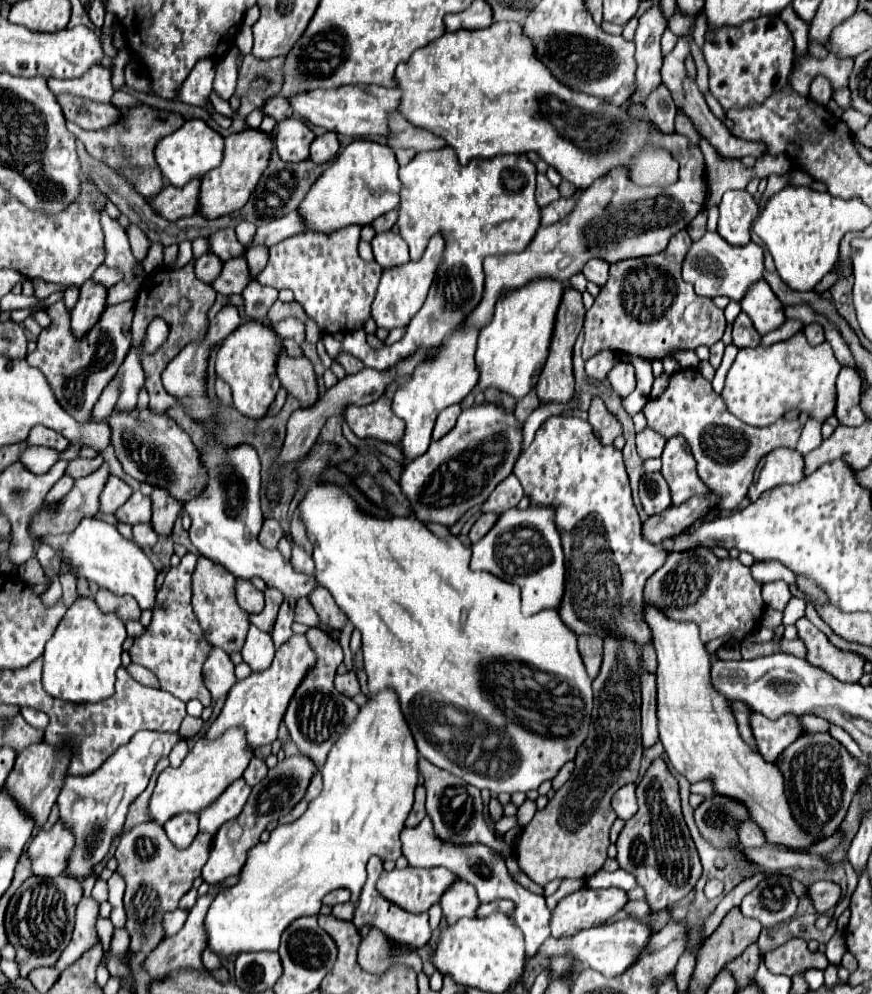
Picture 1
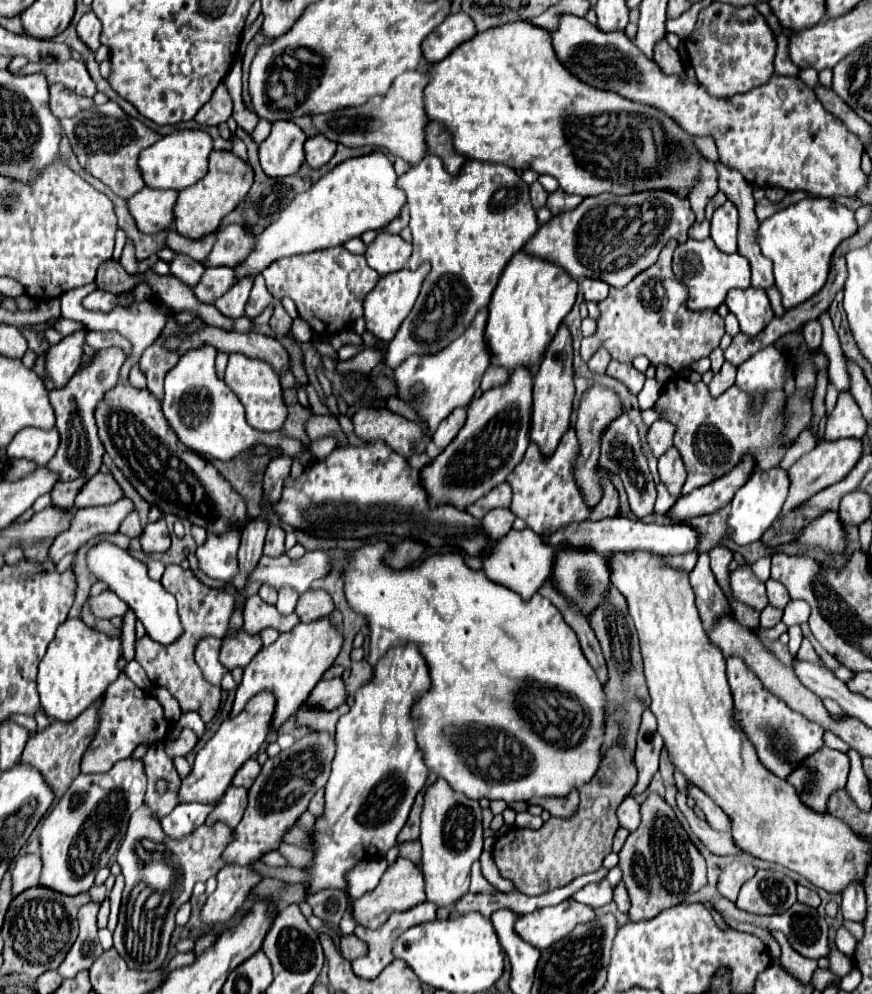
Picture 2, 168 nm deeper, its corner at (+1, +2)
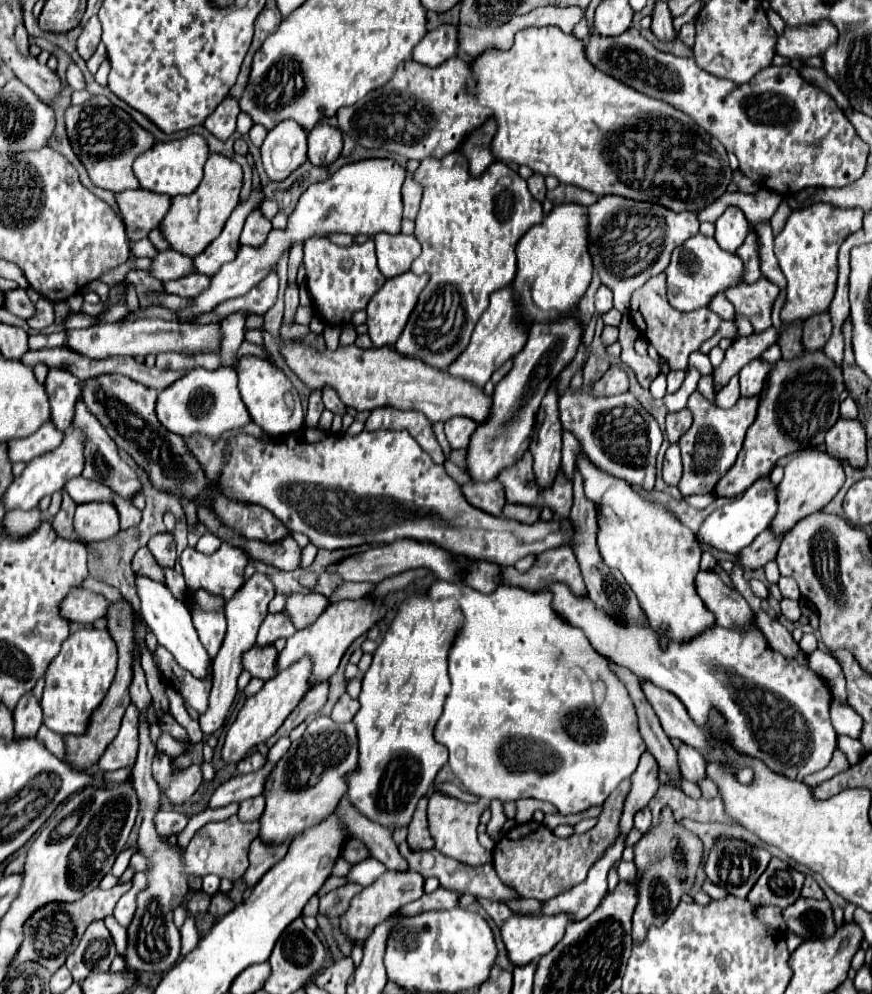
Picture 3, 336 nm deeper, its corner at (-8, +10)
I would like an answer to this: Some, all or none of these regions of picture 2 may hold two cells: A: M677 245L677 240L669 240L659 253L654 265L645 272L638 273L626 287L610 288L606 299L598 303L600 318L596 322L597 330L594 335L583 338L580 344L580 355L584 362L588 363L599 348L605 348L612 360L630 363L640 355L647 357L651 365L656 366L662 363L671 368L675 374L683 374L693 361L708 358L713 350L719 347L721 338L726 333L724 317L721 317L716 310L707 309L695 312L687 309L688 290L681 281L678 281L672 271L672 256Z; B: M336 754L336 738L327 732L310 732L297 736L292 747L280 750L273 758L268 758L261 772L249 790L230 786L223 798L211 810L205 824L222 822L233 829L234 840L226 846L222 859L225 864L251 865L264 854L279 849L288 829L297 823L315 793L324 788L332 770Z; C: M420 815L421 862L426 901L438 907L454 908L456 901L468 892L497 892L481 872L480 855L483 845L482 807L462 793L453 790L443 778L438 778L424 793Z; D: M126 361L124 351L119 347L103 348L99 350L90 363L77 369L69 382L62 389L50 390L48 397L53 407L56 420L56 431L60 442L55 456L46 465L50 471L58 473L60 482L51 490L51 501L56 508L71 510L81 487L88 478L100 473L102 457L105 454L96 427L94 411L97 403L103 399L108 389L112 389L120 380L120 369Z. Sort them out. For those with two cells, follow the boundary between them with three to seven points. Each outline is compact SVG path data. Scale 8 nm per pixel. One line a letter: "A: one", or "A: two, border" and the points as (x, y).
A: one
B: two, border (248, 790), (247, 803), (234, 829)
C: two, border (477, 861), (471, 866), (469, 871), (470, 891)
D: two, border (87, 478), (85, 476), (78, 476), (72, 480), (60, 482)

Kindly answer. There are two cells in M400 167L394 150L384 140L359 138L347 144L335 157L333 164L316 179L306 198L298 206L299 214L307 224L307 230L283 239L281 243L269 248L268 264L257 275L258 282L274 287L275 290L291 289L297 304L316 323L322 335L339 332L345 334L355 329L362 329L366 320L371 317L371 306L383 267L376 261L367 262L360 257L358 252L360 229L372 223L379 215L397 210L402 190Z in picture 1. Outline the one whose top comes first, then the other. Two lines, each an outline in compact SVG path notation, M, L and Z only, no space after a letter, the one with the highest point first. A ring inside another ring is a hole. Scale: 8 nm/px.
M359 138L347 144L298 206L307 230L331 234L342 227L369 225L379 215L397 210L402 190L400 167L394 150L384 140Z
M347 226L341 230L334 230L331 234L321 234L319 231L304 230L292 237L283 239L270 247L268 264L257 275L257 280L262 285L274 287L275 290L291 289L297 304L306 311L320 329L322 335L333 333L346 333L362 329L366 320L371 317L371 306L376 296L377 287L382 276L383 267L376 261L367 262L360 257L358 245L360 243L360 229L362 226Z

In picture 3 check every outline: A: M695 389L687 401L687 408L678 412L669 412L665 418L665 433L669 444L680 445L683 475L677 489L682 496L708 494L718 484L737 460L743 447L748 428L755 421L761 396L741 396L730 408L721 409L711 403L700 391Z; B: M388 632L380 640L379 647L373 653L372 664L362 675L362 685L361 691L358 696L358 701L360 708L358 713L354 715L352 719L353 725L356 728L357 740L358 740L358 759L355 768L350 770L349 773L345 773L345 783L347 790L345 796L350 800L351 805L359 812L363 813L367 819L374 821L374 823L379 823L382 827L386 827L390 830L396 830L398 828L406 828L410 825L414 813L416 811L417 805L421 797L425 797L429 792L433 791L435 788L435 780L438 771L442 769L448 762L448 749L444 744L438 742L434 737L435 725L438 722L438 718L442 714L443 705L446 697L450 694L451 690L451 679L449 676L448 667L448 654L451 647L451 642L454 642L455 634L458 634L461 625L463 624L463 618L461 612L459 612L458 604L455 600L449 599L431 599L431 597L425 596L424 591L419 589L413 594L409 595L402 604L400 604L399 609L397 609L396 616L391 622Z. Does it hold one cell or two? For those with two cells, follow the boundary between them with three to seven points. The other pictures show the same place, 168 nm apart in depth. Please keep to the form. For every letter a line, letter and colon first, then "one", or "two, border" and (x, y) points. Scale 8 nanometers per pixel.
A: two, border (688, 408), (692, 416), (691, 425), (678, 441)
B: one

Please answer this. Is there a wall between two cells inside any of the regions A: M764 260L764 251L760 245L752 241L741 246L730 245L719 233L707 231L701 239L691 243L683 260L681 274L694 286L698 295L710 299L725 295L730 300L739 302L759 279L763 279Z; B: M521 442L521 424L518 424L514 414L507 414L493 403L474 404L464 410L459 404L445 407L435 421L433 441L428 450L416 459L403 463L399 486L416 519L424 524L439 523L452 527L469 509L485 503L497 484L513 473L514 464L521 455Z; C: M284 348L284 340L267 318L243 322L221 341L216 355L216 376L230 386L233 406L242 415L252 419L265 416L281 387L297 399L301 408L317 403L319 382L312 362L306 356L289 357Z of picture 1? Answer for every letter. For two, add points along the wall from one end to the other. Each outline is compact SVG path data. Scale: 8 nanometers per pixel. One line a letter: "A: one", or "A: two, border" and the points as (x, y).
A: one
B: two, border (462, 410), (450, 430), (440, 438), (433, 440)
C: two, border (283, 350), (278, 354), (276, 364), (276, 374), (281, 386)

